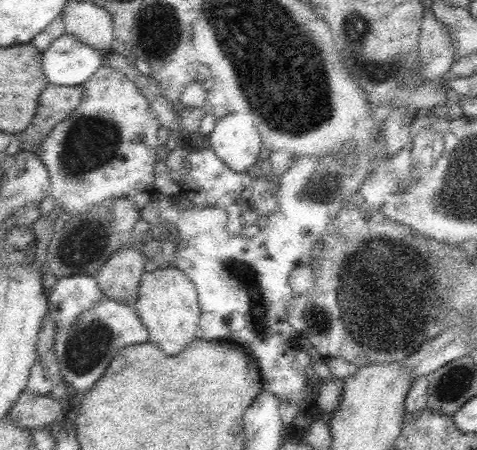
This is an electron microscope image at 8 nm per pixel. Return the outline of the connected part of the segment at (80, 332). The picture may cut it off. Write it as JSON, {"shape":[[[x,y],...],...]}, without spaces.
{"shape":[[[108,297],[97,302],[96,306],[93,306],[90,310],[76,316],[65,327],[57,327],[54,339],[56,360],[58,361],[59,369],[62,371],[62,383],[70,386],[70,396],[78,396],[79,398],[88,392],[102,378],[115,353],[120,349],[130,345],[149,342],[148,338],[148,329],[144,327],[144,323],[140,320],[136,307]]]}

